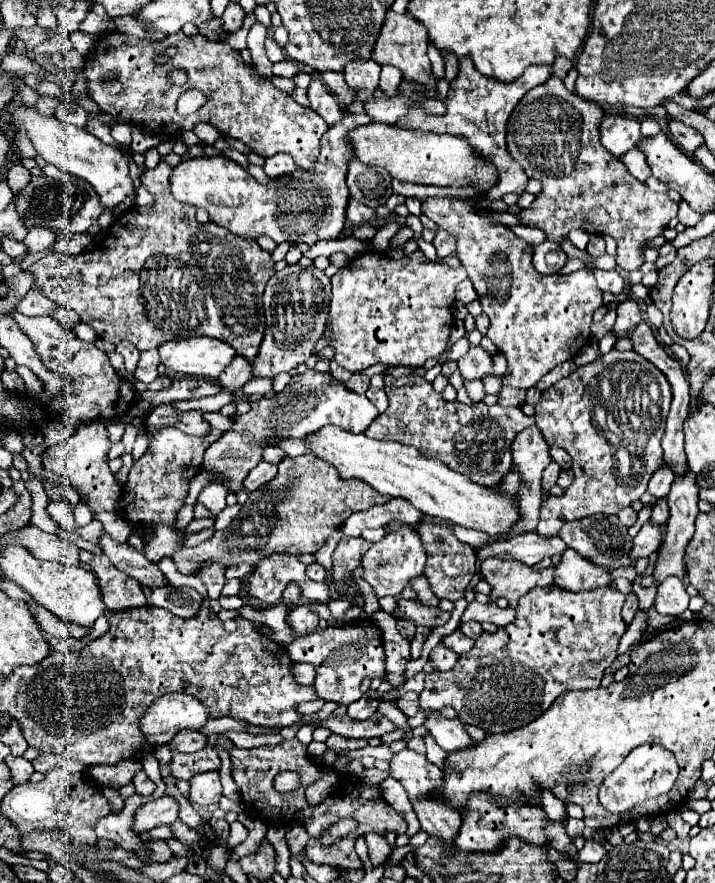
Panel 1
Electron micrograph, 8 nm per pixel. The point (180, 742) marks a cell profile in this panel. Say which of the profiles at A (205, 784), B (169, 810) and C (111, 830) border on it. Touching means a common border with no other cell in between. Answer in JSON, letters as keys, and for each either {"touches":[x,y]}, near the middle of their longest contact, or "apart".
{"A":"apart","B":"apart","C":"apart"}

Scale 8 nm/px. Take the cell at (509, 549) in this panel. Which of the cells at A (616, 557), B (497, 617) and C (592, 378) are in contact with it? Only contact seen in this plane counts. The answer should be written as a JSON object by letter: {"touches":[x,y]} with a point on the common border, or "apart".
{"A":{"touches":[562,539]},"B":"apart","C":{"touches":[546,535]}}

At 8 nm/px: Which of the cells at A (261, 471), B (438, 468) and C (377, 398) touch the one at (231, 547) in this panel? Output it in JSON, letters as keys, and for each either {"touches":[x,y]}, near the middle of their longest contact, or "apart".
{"A":{"touches":[265,483]},"B":{"touches":[347,478]},"C":"apart"}

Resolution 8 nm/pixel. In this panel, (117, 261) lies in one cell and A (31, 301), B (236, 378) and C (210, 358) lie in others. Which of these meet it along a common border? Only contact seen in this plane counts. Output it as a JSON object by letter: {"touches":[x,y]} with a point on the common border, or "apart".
{"A":{"touches":[45,295]},"B":{"touches":[244,358]},"C":{"touches":[201,336]}}

